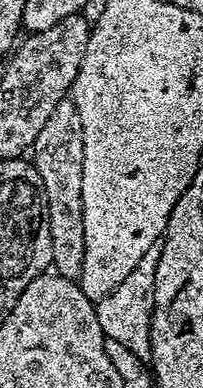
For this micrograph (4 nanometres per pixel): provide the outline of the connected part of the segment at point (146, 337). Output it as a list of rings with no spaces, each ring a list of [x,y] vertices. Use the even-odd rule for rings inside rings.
[[[162,244],[149,247],[137,267],[118,286],[105,295],[101,303],[96,304],[95,314],[97,323],[101,323],[101,331],[107,339],[114,339],[116,343],[125,343],[133,355],[144,359],[151,356],[151,316],[153,315],[153,291],[155,290],[155,276],[157,263],[161,259]]]

